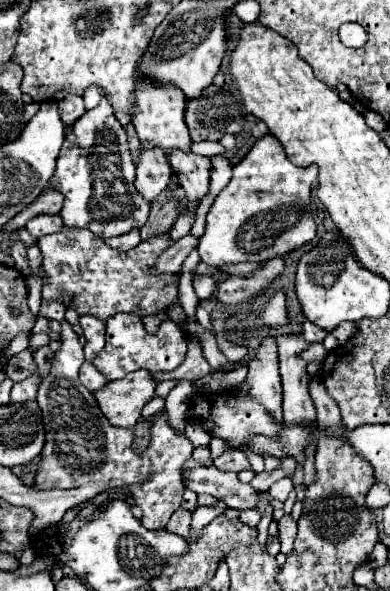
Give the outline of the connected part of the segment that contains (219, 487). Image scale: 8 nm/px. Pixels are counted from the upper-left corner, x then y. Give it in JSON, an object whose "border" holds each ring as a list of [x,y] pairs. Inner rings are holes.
{"border":[[[190,459],[188,467],[184,467],[184,485],[198,495],[208,493],[234,509],[258,507],[260,511],[264,511],[264,517],[258,523],[258,543],[266,547],[268,525],[272,521],[272,507],[264,501],[258,501],[256,489],[252,489],[252,485],[240,483],[234,471],[220,471],[214,465],[204,467],[198,465],[194,459]]]}

